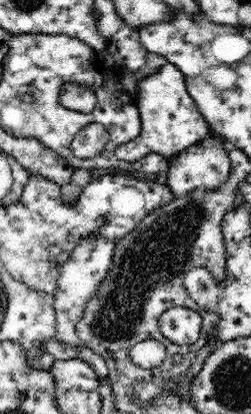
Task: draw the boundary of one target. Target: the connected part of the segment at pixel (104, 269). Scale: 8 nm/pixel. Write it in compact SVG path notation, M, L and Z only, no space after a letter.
M82 236L72 254L69 255L68 260L60 266L60 272L57 275L56 294L52 296L52 304L56 313L56 330L52 338L78 349L78 357L92 366L98 378L105 379L109 377L109 370L105 360L99 354L96 354L91 347L82 344L75 333L77 322L84 312L85 303L93 296L93 292L100 286L100 282L108 275L108 272L110 272L109 267L112 266L112 263L110 264L112 262L112 258L110 258L112 248L98 248L98 244L96 244L98 237L100 236Z

